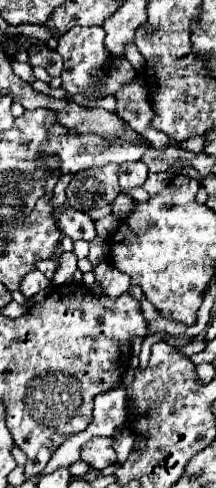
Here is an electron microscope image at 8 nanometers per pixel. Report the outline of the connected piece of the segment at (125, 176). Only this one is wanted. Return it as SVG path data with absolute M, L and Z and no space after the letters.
M135 161L135 163L121 163L119 165L119 185L121 191L127 193L133 187L141 187L145 183L149 175L149 169L143 161Z

